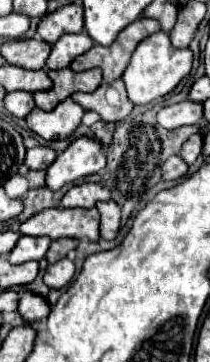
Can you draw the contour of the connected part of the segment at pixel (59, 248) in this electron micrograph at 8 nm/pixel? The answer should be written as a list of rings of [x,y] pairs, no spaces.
[[[56,239],[56,241],[52,241],[46,259],[48,259],[48,263],[56,263],[58,259],[66,257],[68,251],[72,251],[76,247],[78,247],[78,239]]]

